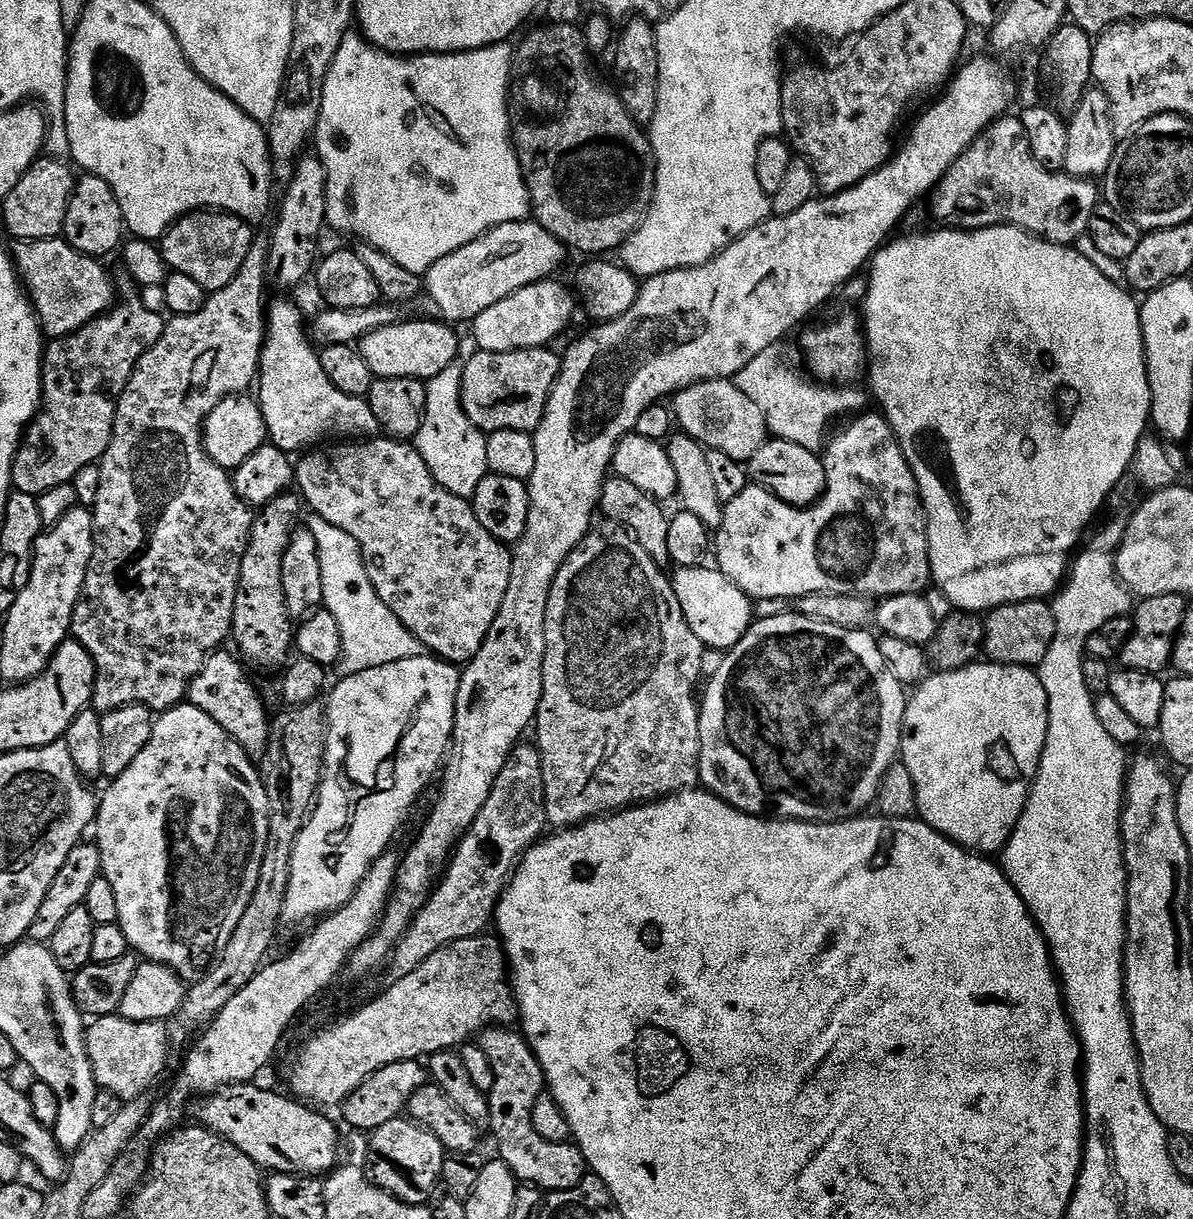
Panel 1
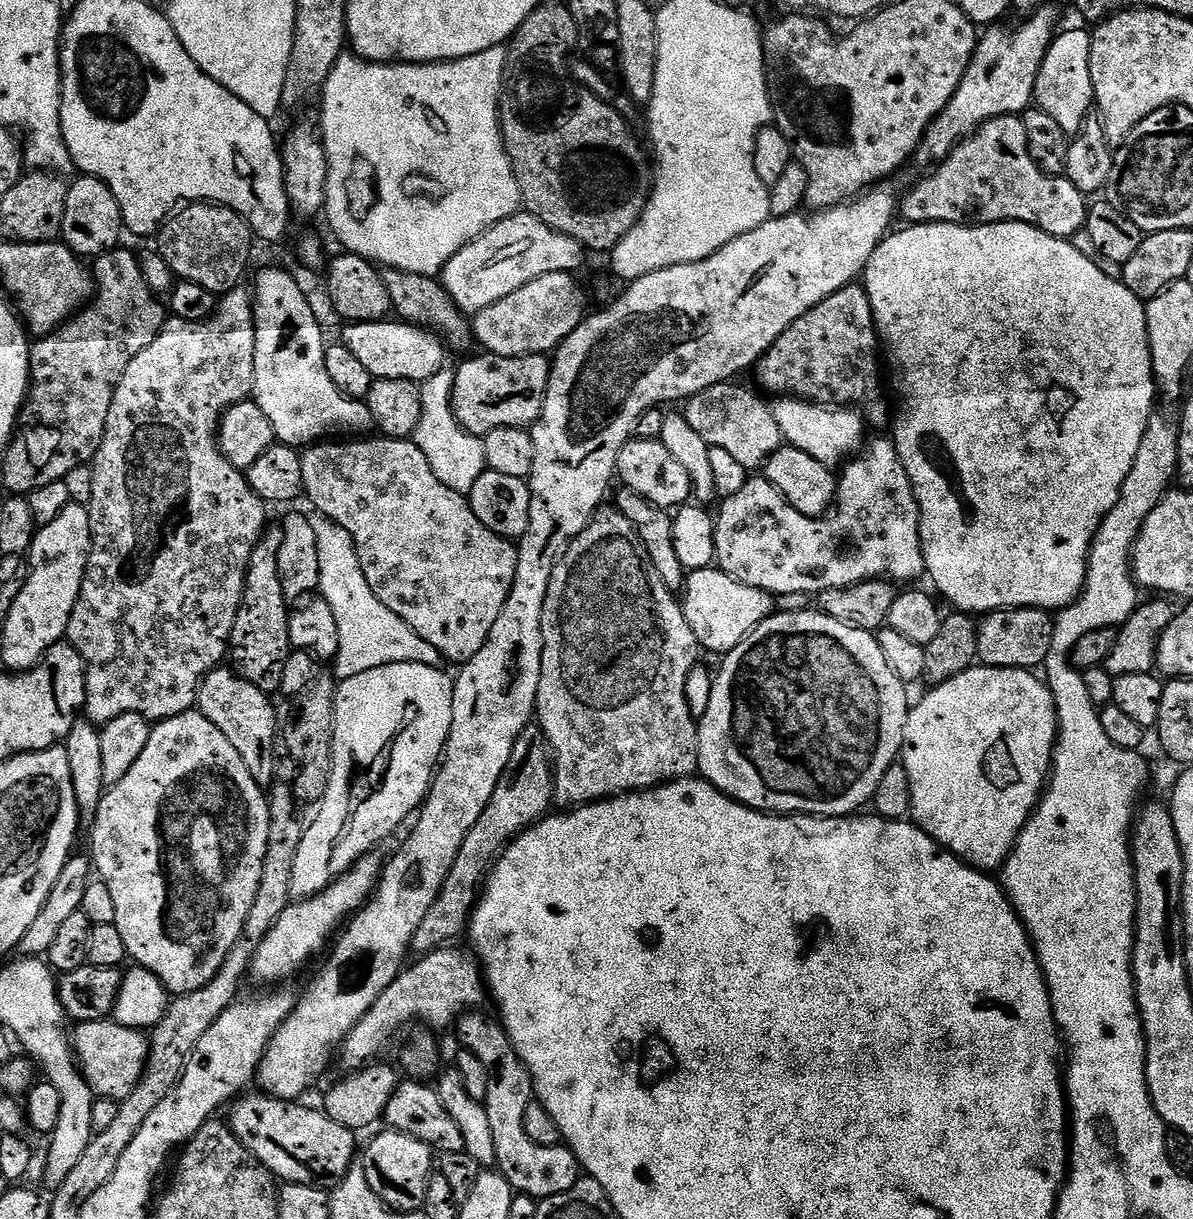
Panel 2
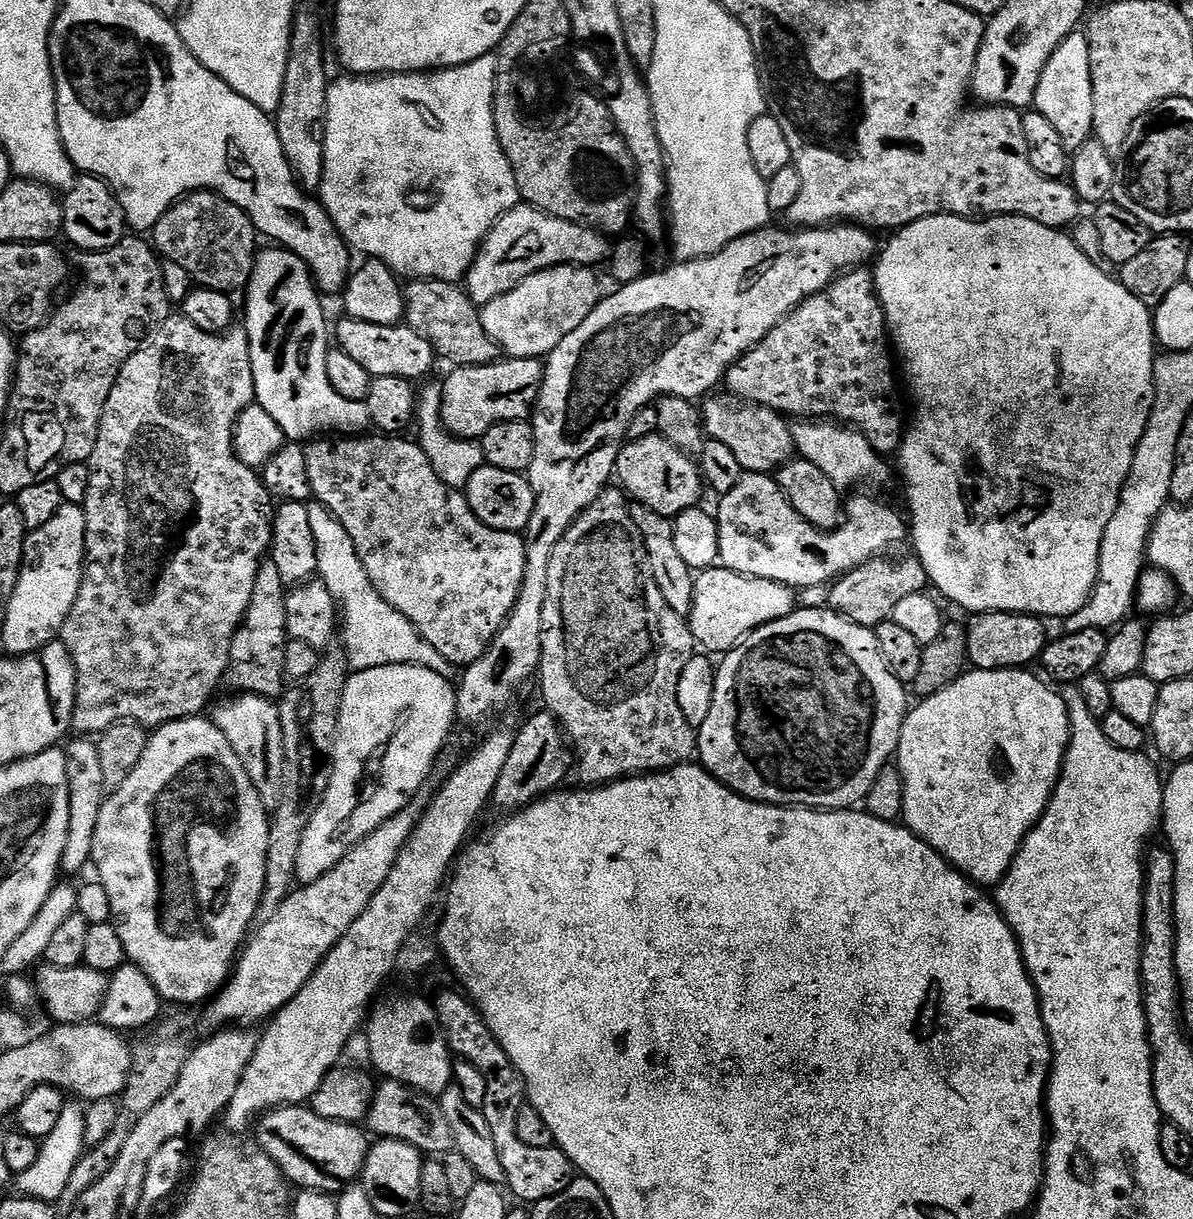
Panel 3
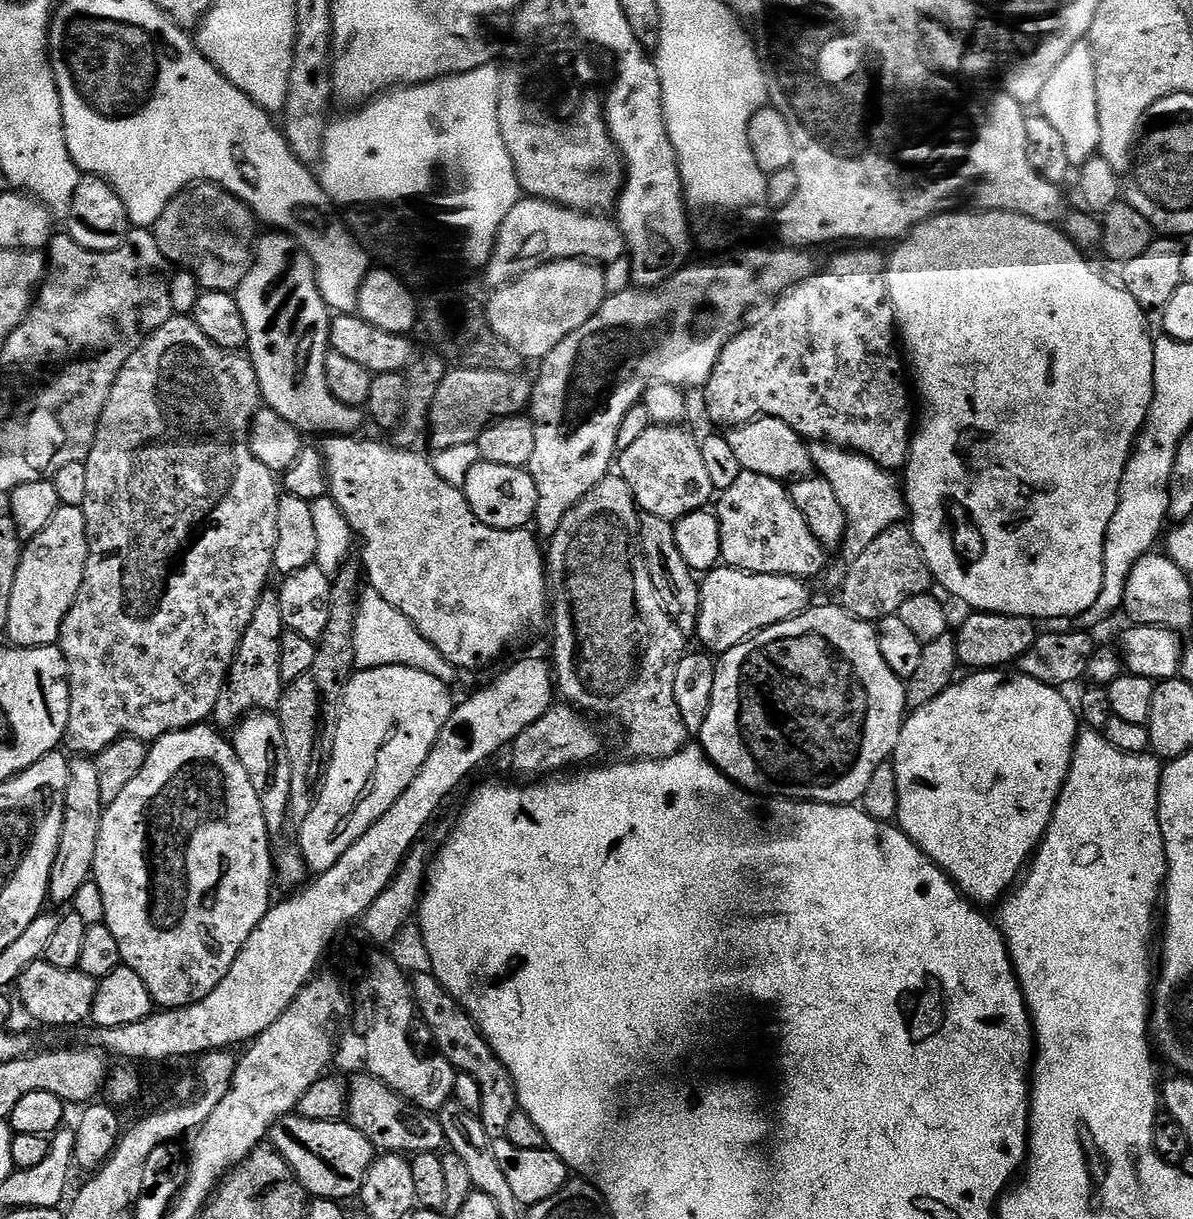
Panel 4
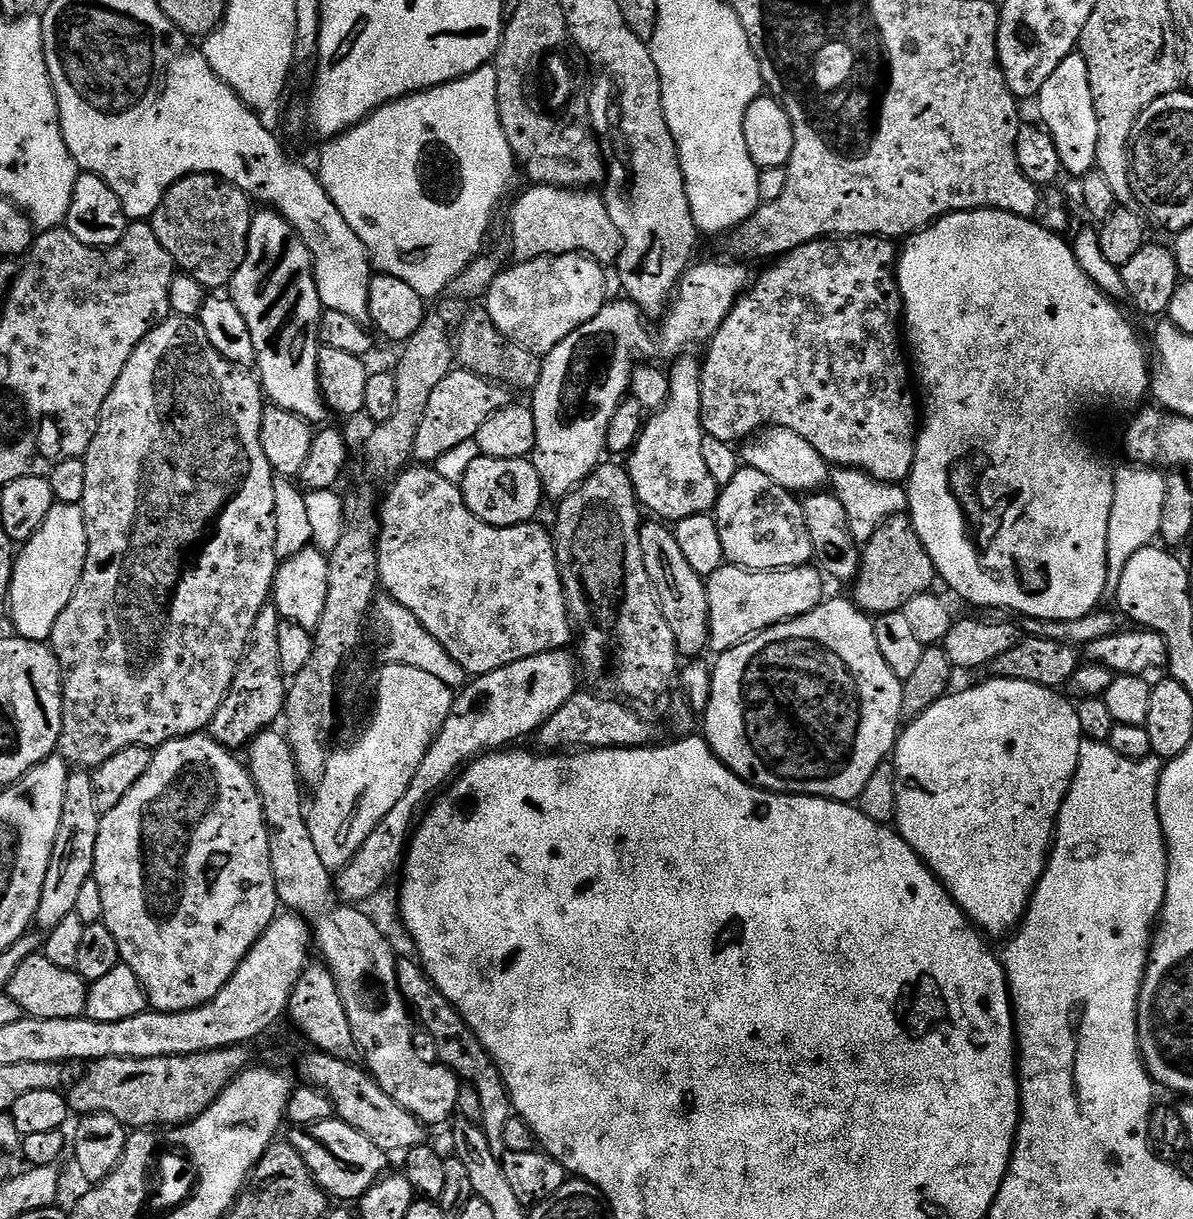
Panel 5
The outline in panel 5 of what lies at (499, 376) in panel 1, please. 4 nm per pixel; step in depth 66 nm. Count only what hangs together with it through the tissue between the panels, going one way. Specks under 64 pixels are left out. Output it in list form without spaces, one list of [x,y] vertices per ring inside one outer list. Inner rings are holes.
[[[454,370],[442,382],[438,382],[434,394],[430,394],[430,403],[426,405],[426,414],[422,414],[422,423],[418,425],[418,435],[414,437],[412,460],[420,466],[432,466],[442,454],[462,446],[462,442],[476,439],[478,430],[486,423],[486,418],[510,403],[509,389],[502,384],[493,384],[473,372]]]

